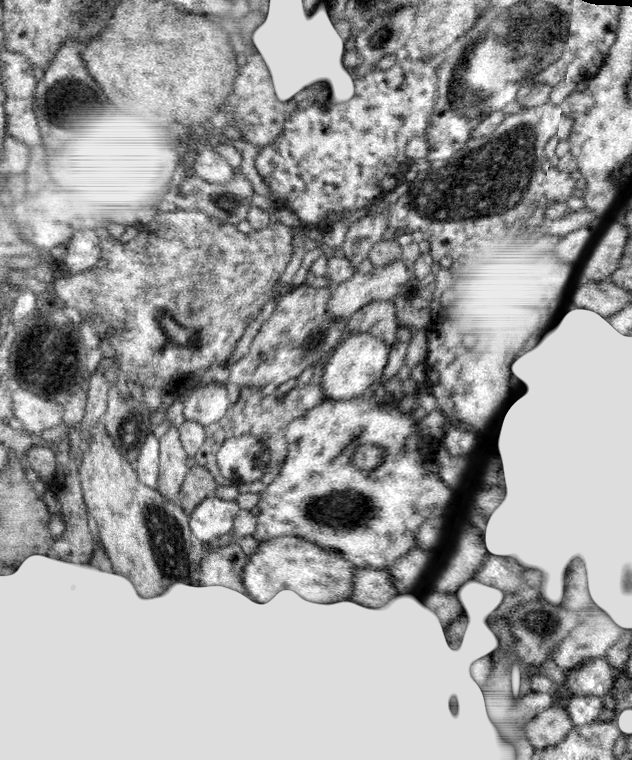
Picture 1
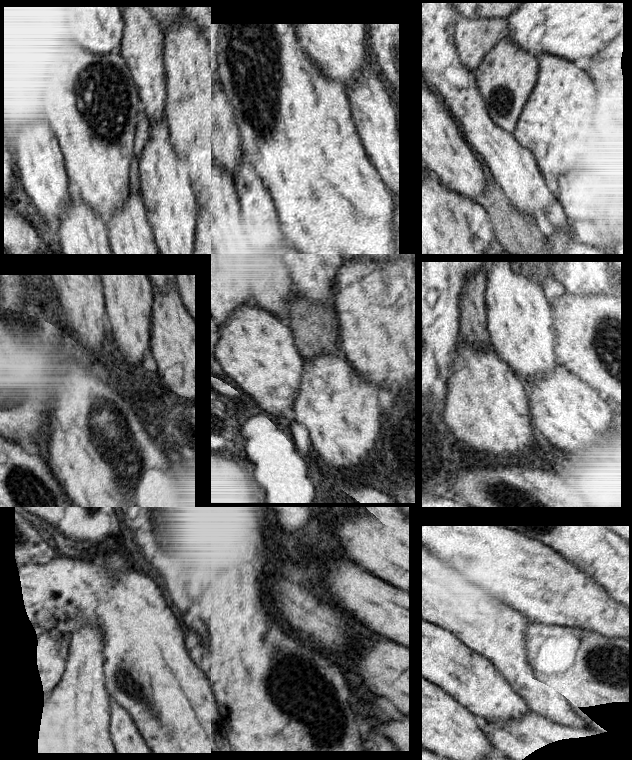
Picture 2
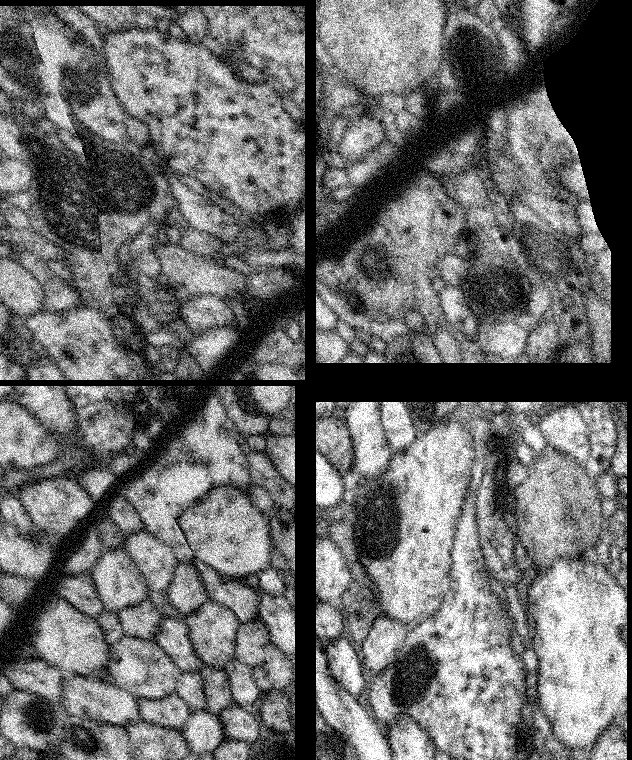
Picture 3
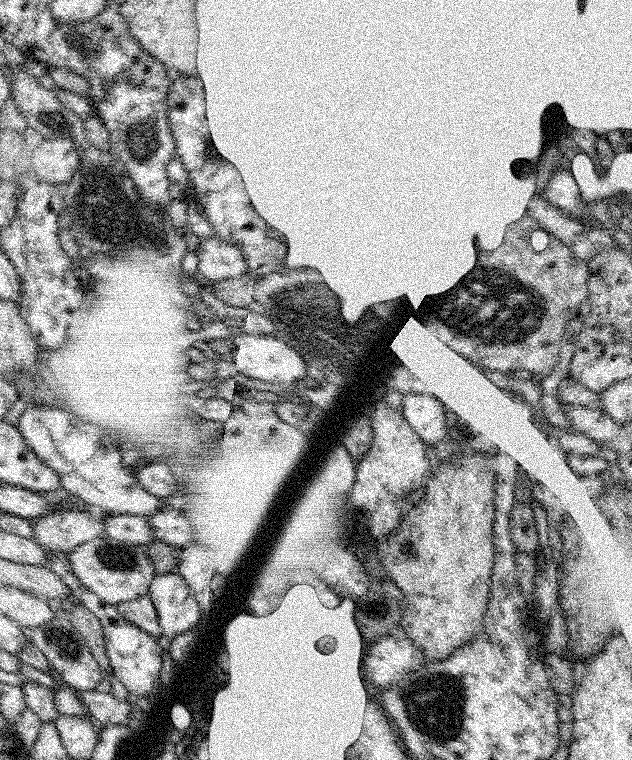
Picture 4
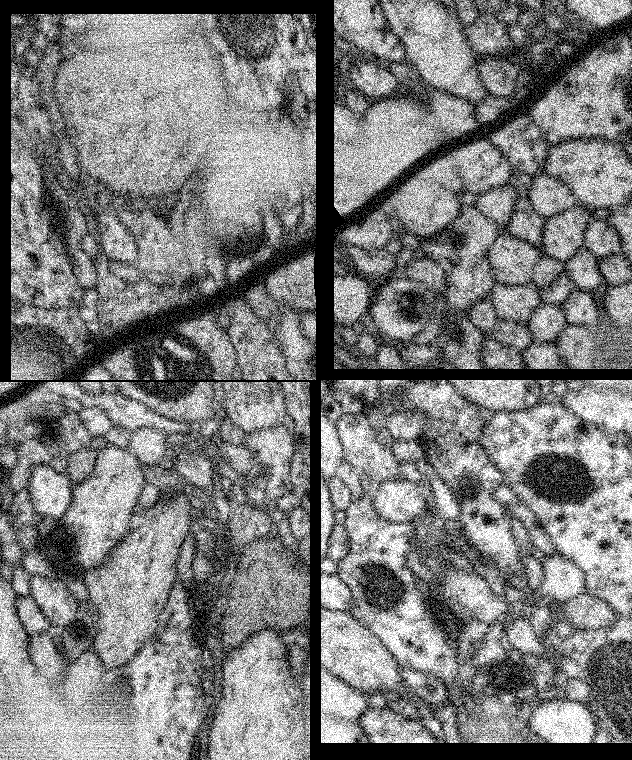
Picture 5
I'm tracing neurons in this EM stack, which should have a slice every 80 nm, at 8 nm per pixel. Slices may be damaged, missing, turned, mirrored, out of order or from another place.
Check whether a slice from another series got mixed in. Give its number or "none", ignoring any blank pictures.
2

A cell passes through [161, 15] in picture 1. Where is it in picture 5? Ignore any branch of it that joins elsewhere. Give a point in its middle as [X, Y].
[140, 112]

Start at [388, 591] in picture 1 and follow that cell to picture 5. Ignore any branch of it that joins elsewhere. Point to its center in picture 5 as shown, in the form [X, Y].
[550, 196]

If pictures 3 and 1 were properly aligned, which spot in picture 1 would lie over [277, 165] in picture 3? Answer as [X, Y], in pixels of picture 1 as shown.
[308, 184]

